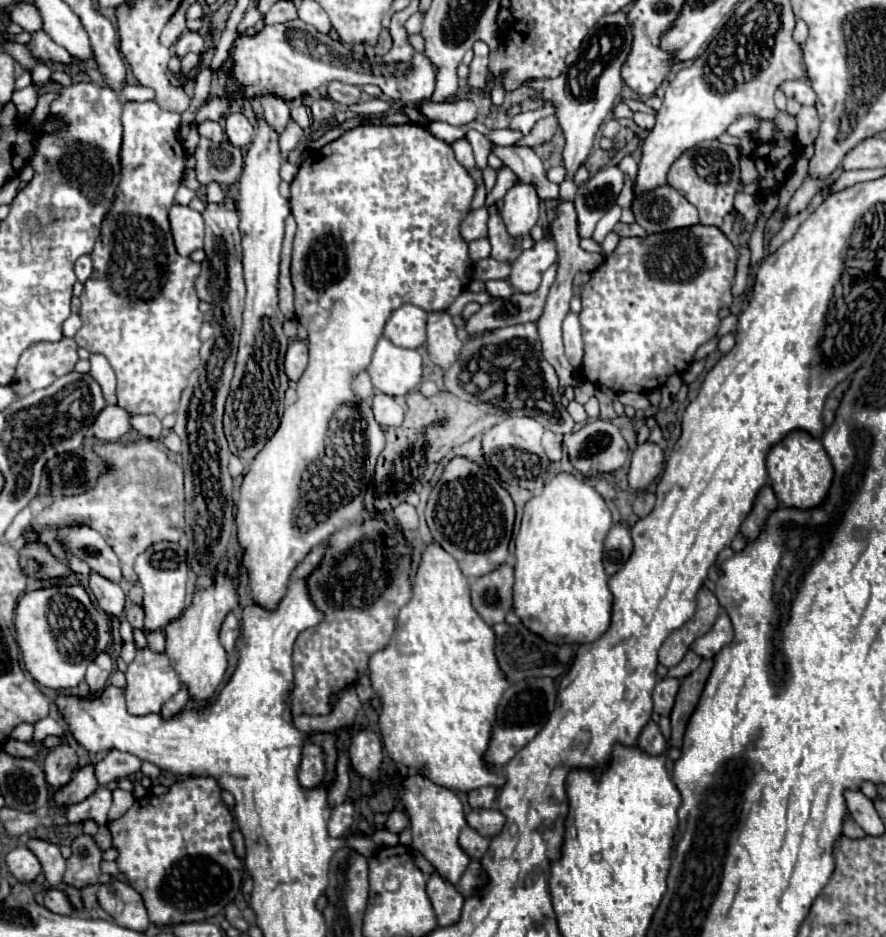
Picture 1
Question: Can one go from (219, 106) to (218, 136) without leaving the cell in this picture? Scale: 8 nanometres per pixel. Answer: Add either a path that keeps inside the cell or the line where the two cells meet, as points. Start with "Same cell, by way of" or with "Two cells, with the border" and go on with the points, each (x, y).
Two cells, with the border (199, 124), (209, 120), (222, 122)

